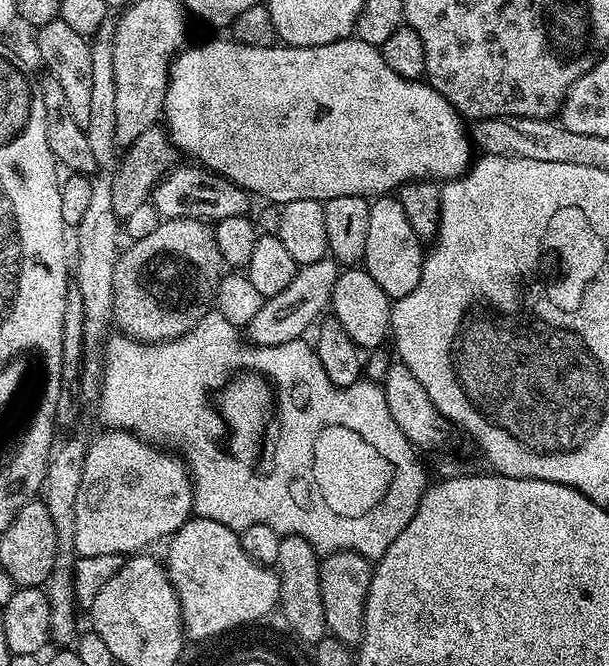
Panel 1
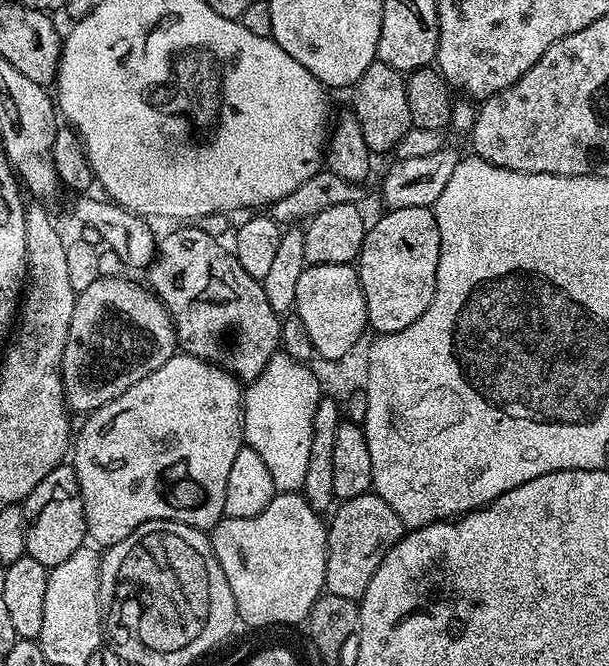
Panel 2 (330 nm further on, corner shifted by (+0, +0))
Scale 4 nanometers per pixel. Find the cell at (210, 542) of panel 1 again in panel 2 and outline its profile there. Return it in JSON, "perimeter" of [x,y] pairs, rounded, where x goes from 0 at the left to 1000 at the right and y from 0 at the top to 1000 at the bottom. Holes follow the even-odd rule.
{"perimeter":[[[493,739],[458,740],[417,778],[369,778],[346,794],[348,824],[378,874],[378,886],[386,886],[394,919],[419,937],[433,932],[470,931],[486,940],[493,931],[504,932],[506,919],[516,904],[534,887],[535,832],[539,830],[539,796],[527,770],[517,769],[506,749]]]}

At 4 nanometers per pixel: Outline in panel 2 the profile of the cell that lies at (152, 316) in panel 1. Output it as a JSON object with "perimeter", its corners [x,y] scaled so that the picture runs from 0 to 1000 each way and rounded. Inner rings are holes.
{"perimeter":[[[209,413],[194,416],[166,414],[141,435],[126,443],[122,453],[122,477],[115,477],[115,502],[108,508],[108,526],[102,532],[102,574],[105,602],[120,620],[149,622],[194,598],[220,574],[233,574],[240,562],[259,556],[266,544],[291,533],[289,489],[269,455],[235,425],[222,426]]]}

